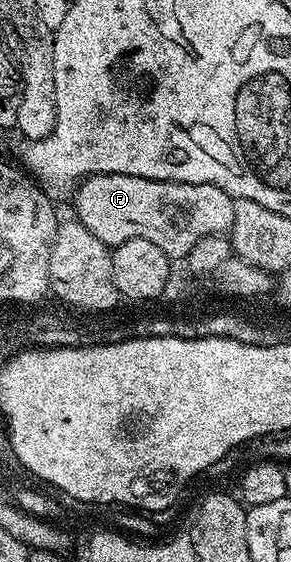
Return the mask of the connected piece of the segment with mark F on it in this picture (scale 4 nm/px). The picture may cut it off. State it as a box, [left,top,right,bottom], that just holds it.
[72,175,234,261]

